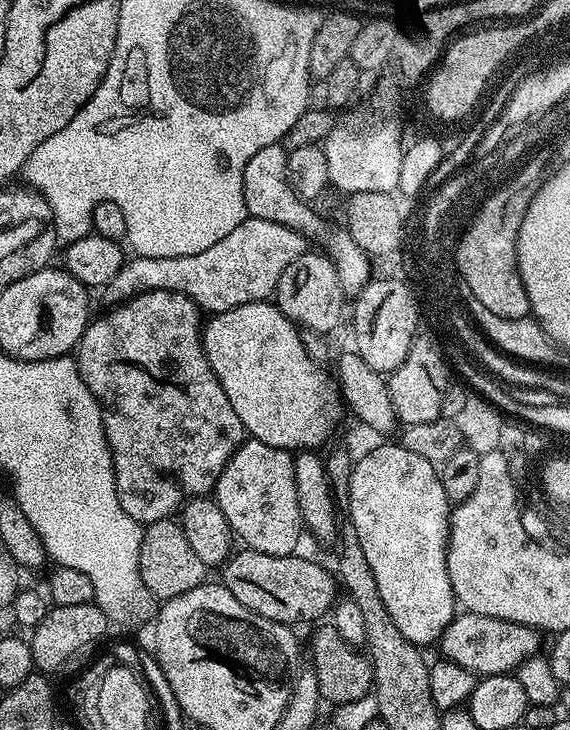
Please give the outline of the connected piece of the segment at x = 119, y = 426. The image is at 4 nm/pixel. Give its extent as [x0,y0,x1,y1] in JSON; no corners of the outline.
[78,289,246,526]

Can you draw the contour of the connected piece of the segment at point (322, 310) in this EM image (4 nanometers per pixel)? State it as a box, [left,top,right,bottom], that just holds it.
[274,250,346,334]

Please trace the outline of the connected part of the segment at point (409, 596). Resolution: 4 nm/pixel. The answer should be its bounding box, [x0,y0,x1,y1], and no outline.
[347,442,458,646]

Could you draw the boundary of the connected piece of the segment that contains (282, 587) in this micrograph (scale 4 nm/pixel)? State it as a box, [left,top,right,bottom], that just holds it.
[220,548,338,626]

